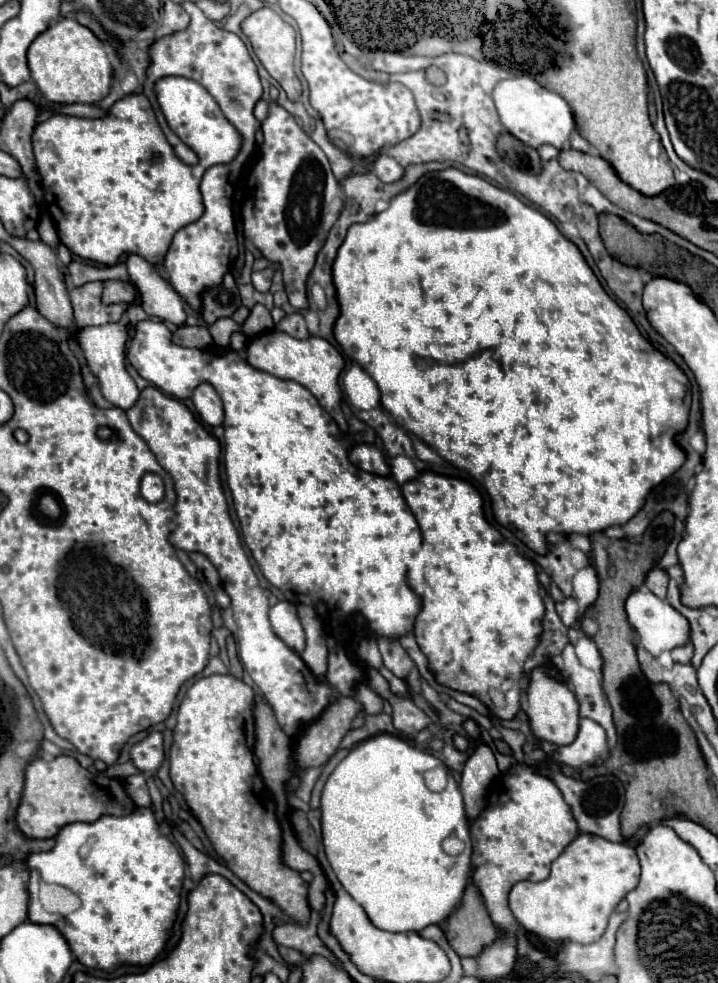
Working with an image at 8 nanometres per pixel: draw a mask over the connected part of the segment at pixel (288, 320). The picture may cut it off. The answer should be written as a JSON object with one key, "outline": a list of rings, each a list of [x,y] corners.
{"outline":[[[294,312],[294,314],[288,314],[282,318],[282,322],[276,326],[276,330],[282,330],[294,338],[308,338],[308,328],[306,328],[306,320],[300,312]]]}

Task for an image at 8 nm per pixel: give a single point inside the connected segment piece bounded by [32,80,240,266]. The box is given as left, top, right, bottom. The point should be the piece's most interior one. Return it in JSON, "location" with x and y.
{"location":[115,181]}

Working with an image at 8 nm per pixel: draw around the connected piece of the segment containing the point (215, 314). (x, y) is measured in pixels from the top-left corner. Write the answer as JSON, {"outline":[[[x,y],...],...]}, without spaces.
{"outline":[[[226,274],[224,282],[216,288],[206,290],[204,306],[202,306],[202,320],[210,326],[220,318],[230,318],[242,306],[238,286],[232,274]]]}

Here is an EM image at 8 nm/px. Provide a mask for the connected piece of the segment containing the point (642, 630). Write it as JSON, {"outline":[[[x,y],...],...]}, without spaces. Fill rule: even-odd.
{"outline":[[[638,588],[628,596],[626,614],[628,614],[630,624],[636,630],[636,640],[640,640],[638,644],[654,656],[658,656],[664,650],[674,650],[678,646],[686,646],[690,642],[690,624],[686,624],[686,618],[680,612],[674,612],[674,608],[670,608],[670,604],[666,600],[656,598],[646,588]]]}

